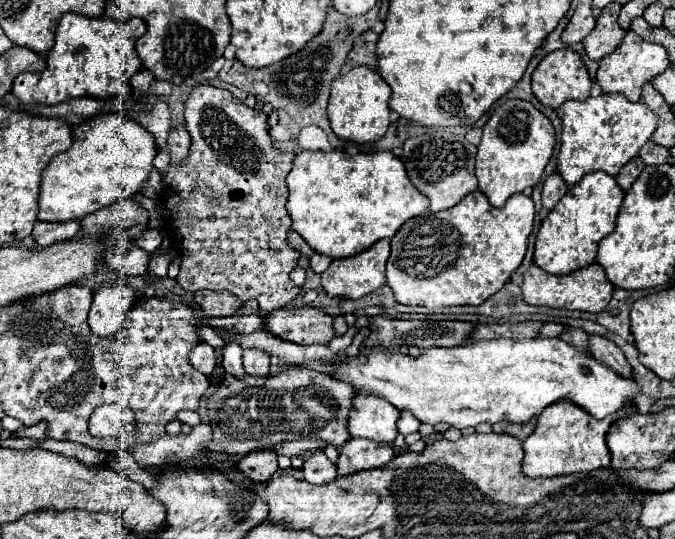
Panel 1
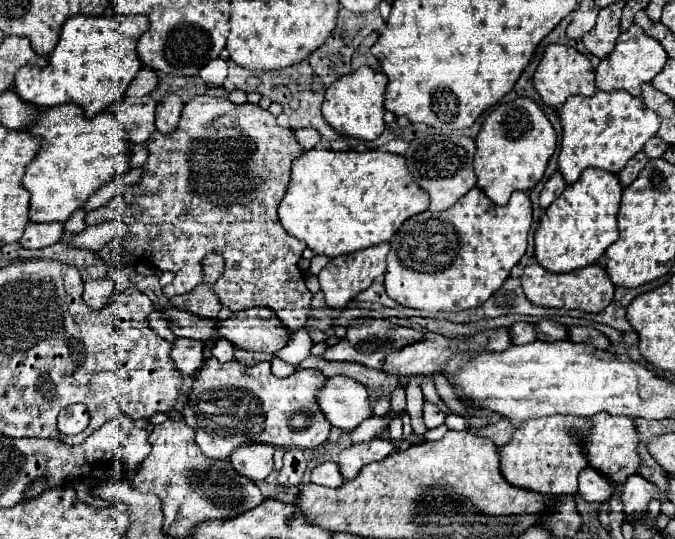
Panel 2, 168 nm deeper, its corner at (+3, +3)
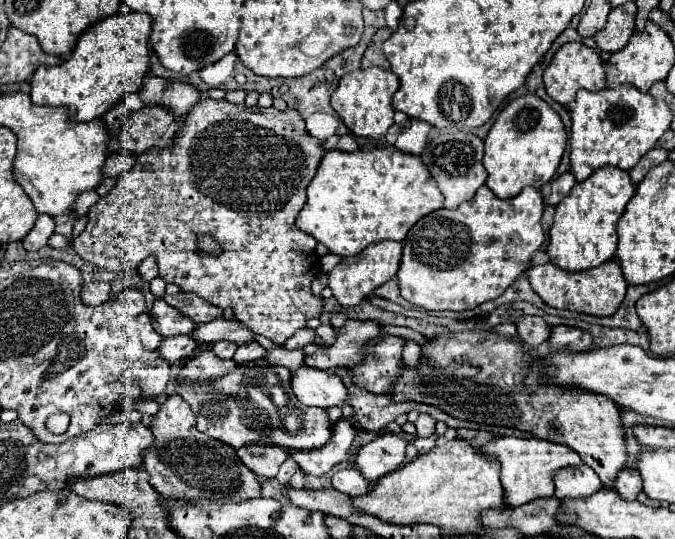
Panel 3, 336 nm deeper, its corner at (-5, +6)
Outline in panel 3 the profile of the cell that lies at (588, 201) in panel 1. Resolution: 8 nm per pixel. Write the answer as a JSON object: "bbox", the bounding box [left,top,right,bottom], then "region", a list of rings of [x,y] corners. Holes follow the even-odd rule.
{"bbox":[546,166,636,272],"region":[[[612,166],[598,168],[590,178],[586,178],[584,182],[578,182],[570,192],[570,196],[566,196],[556,206],[554,224],[550,228],[548,248],[546,248],[550,262],[562,270],[580,272],[612,260],[618,246],[616,224],[628,200],[634,196],[634,190],[636,188],[628,172]]]}

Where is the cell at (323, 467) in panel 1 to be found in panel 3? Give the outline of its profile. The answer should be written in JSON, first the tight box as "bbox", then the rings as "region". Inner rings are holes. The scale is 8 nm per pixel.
{"bbox":[332,468,370,496],"region":[[[344,468],[338,470],[332,476],[332,486],[338,492],[344,492],[348,496],[358,496],[358,494],[366,494],[370,490],[370,484],[364,480],[364,476],[356,470],[356,468]]]}

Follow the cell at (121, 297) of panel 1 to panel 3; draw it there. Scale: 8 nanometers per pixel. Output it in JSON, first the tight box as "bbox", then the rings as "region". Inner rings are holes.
{"bbox":[82,282,112,306],"region":[[[90,282],[90,284],[84,284],[82,286],[82,302],[86,302],[88,306],[104,304],[106,300],[110,300],[110,292],[112,292],[110,282]]]}

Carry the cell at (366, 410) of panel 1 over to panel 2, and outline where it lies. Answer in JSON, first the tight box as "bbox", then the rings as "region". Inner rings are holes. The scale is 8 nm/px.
{"bbox":[316,377,370,431],"region":[[[330,377],[318,391],[316,401],[324,417],[342,431],[352,431],[370,417],[368,391],[350,377]]]}

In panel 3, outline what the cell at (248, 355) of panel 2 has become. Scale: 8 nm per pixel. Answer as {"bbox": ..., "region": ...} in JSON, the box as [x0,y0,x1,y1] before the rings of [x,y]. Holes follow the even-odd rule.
{"bbox":[234,342,266,364],"region":[[[248,342],[248,344],[242,344],[240,350],[236,350],[234,354],[234,360],[238,364],[248,364],[252,360],[258,360],[258,358],[264,358],[266,354],[266,348],[262,348],[258,342]]]}

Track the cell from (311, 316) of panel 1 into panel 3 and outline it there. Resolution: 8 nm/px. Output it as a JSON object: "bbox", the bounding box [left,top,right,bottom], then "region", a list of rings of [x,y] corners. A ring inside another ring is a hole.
{"bbox":[192,318,254,344],"region":[[[216,318],[206,324],[198,324],[198,328],[192,332],[192,336],[198,342],[220,342],[220,340],[230,340],[236,344],[246,344],[254,342],[254,332],[248,326],[242,326],[236,318]]]}

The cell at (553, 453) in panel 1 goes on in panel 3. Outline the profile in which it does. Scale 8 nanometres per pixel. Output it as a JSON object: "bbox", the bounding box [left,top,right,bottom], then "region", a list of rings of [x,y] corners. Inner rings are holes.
{"bbox":[482,436,582,508],"region":[[[504,436],[496,442],[490,442],[482,446],[484,454],[496,456],[502,464],[502,486],[506,492],[506,502],[510,508],[522,506],[530,500],[552,496],[554,494],[554,474],[556,470],[564,468],[576,468],[582,464],[582,458],[570,450],[564,444],[552,444],[548,440],[540,438],[516,438],[516,436]]]}

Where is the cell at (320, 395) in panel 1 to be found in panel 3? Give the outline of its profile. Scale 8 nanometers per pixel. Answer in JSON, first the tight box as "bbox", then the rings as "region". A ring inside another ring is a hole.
{"bbox":[176,350,332,450],"region":[[[206,350],[188,360],[180,368],[180,374],[176,376],[178,380],[176,392],[190,404],[196,416],[196,426],[202,434],[208,434],[232,446],[234,450],[246,444],[276,444],[288,450],[310,450],[324,446],[332,438],[332,424],[328,420],[328,412],[322,408],[302,406],[302,402],[298,402],[298,398],[294,398],[294,392],[290,390],[290,370],[282,366],[276,366],[274,374],[278,376],[280,386],[288,396],[288,404],[284,408],[278,408],[270,400],[270,382],[268,382],[270,366],[248,368],[248,372],[252,374],[252,382],[248,382],[248,392],[240,392],[236,396],[218,392],[214,388],[214,380],[232,372],[236,366],[238,364],[234,360],[216,358],[212,350]]]}

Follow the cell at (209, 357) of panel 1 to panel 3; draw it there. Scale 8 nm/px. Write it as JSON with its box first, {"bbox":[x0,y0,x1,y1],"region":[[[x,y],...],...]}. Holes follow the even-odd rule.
{"bbox":[158,336,198,364],"region":[[[172,336],[172,338],[164,338],[158,350],[162,358],[166,358],[170,364],[178,364],[180,360],[190,358],[198,350],[198,342],[192,336]]]}

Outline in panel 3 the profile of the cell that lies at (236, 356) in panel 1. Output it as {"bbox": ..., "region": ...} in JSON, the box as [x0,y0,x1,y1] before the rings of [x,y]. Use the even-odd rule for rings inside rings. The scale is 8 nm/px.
{"bbox":[212,340,238,360],"region":[[[224,340],[224,342],[216,342],[214,348],[212,348],[212,352],[214,352],[218,358],[224,358],[224,360],[230,360],[236,350],[238,350],[238,344],[226,342],[226,340]]]}

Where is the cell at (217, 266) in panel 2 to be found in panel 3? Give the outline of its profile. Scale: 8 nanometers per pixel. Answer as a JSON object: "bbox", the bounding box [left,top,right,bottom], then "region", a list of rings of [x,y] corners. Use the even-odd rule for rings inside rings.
{"bbox":[164,292,224,324],"region":[[[178,292],[178,294],[166,294],[164,296],[166,304],[174,306],[176,310],[180,310],[182,314],[190,316],[194,322],[202,324],[202,322],[210,322],[214,318],[222,318],[224,316],[224,310],[214,306],[214,304],[208,304],[204,298],[198,298],[196,294],[186,294],[186,292]]]}

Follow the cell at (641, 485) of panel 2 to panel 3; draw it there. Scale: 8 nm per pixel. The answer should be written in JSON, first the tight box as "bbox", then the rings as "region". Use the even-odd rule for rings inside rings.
{"bbox":[614,468,642,500],"region":[[[624,468],[618,474],[618,480],[614,482],[614,490],[626,500],[636,500],[638,494],[642,492],[642,478],[640,478],[638,470]]]}

